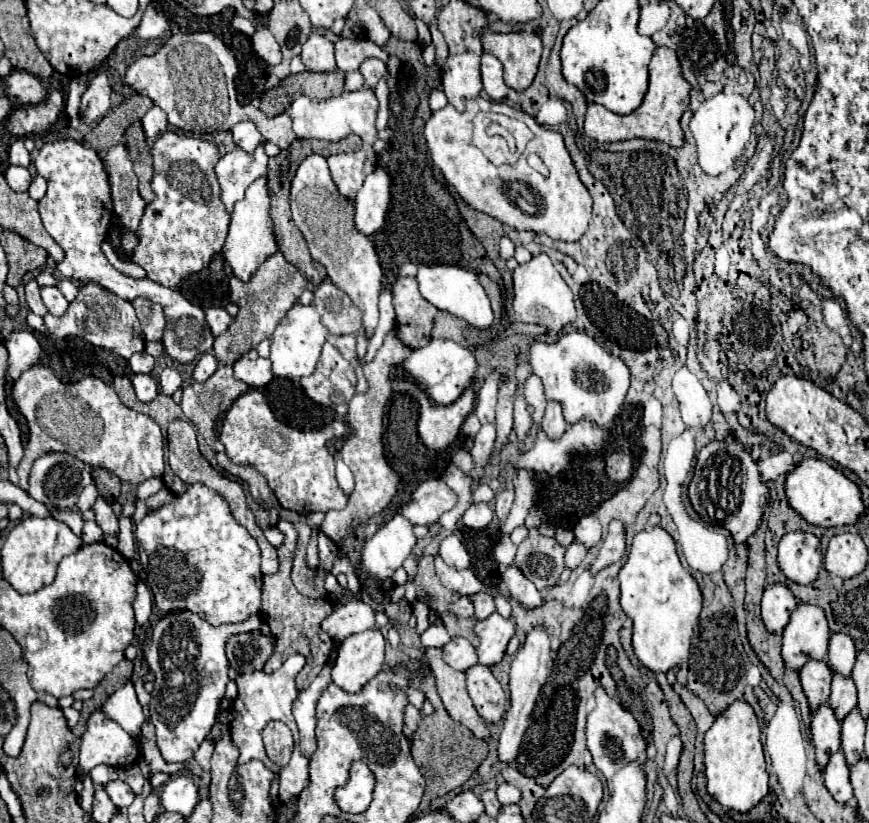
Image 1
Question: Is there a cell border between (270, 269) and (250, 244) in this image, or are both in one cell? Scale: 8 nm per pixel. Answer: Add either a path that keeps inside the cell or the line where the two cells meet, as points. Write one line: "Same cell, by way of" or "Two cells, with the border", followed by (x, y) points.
Two cells, with the border (228, 275), (237, 277), (241, 282), (247, 283), (256, 274), (258, 267), (268, 257), (278, 252)

